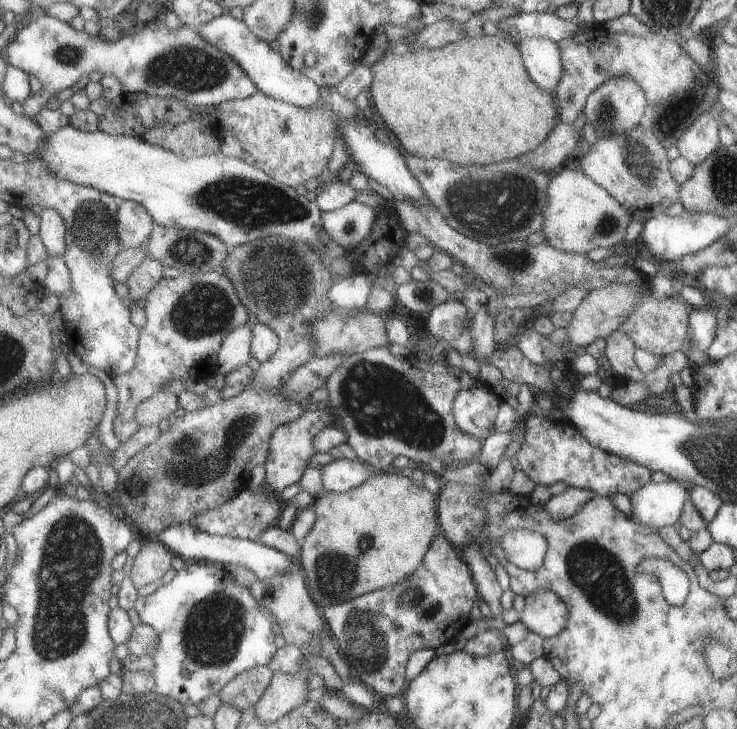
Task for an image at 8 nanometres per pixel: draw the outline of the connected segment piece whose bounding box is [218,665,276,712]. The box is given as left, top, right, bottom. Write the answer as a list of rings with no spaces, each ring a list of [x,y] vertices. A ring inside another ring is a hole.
[[[269,665],[254,666],[231,680],[218,696],[224,704],[247,712],[267,692],[275,673]]]

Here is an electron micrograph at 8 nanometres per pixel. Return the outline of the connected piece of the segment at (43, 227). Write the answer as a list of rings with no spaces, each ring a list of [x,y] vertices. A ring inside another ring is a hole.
[[[42,209],[39,215],[39,236],[43,240],[49,255],[58,255],[64,258],[67,249],[64,219],[54,209]]]

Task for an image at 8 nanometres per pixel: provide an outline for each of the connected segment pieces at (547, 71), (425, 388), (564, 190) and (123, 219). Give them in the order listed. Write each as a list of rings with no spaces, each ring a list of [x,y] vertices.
[[[532,36],[517,42],[516,48],[531,82],[552,94],[563,74],[557,45],[546,38]]]
[[[387,346],[349,356],[331,374],[326,388],[333,416],[349,432],[348,444],[357,458],[385,472],[399,456],[407,456],[423,469],[431,460],[439,460],[442,469],[474,461],[482,441],[459,432],[451,413],[455,394],[474,383],[478,382],[447,361],[435,363],[425,357],[419,362],[412,355],[397,359]]]
[[[558,168],[545,188],[547,200],[539,232],[543,243],[561,252],[586,254],[593,248],[621,248],[630,214],[598,184],[591,182],[581,170]]]
[[[124,201],[118,209],[116,231],[122,250],[147,244],[156,226],[154,218],[139,202]]]

